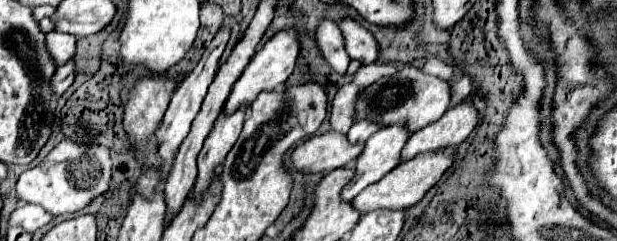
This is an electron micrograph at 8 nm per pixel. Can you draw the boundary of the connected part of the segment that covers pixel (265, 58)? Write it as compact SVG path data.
M287 27L287 29L277 31L273 37L269 37L263 43L263 47L251 57L251 61L245 67L243 75L237 79L237 83L235 83L229 99L225 103L225 111L233 113L243 103L251 103L261 91L273 91L273 89L281 87L287 81L287 77L293 73L297 55L299 55L299 33L297 33L297 29Z

